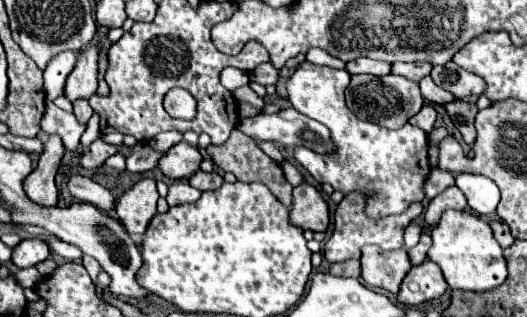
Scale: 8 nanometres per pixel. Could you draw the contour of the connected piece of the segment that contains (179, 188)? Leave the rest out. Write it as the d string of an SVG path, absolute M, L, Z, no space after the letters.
M174 182L170 184L168 190L168 204L170 206L178 206L178 204L188 204L188 202L196 202L200 198L200 190L192 188L188 182Z

